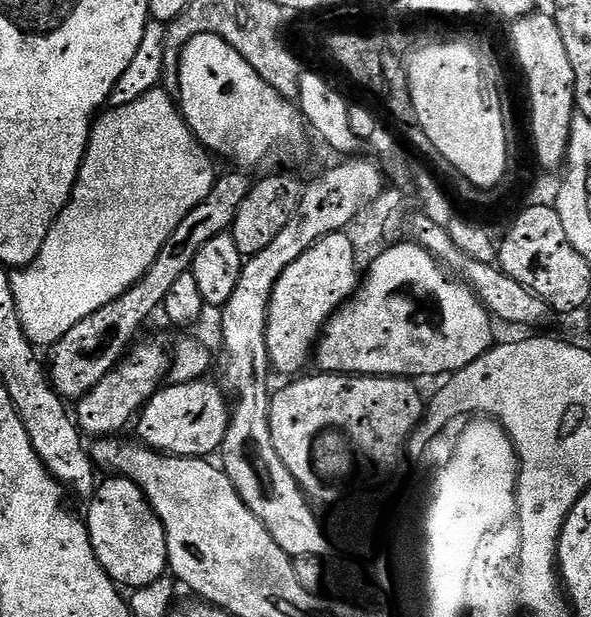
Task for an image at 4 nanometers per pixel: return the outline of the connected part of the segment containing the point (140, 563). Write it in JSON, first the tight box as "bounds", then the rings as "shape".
{"bounds":[85,478,168,590],"shape":[[[107,478],[98,485],[94,496],[90,497],[85,515],[87,533],[93,542],[93,550],[101,562],[104,570],[111,575],[116,585],[127,590],[144,588],[149,582],[157,582],[168,571],[167,567],[167,539],[163,524],[157,518],[157,514],[151,509],[150,502],[145,498],[143,491],[131,480],[122,478]]]}

